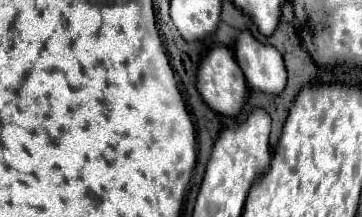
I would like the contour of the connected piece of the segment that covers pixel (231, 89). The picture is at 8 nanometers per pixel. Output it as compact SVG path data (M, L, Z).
M210 48L208 54L200 60L196 80L198 92L212 110L224 116L236 116L240 112L248 88L230 48Z

